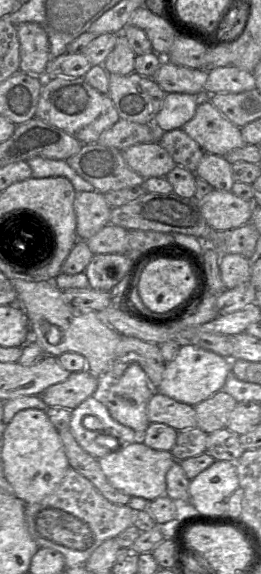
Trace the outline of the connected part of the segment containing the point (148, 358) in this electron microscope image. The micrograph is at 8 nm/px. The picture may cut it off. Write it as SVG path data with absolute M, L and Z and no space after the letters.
M121 336L112 369L98 377L99 392L102 387L115 384L131 364L138 364L144 370L151 387L157 392L167 364L159 346L135 337Z

